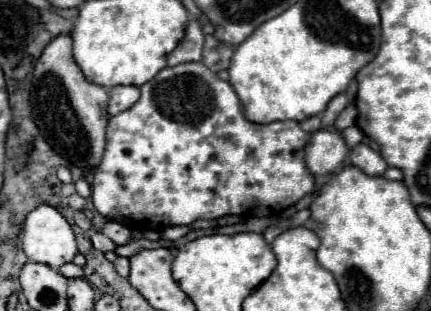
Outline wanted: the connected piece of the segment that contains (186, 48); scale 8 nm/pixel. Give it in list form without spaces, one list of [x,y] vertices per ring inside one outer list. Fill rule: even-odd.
[[[189,20],[185,38],[177,44],[173,54],[169,54],[169,66],[177,66],[181,62],[197,62],[201,60],[201,50],[205,42],[203,24],[199,20]]]

